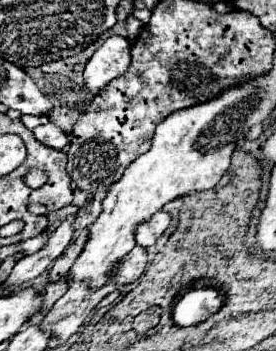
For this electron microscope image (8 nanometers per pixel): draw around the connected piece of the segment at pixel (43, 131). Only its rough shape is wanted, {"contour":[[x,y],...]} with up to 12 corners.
{"contour":[[53,122],[37,126],[33,134],[41,144],[63,150],[69,136]]}

